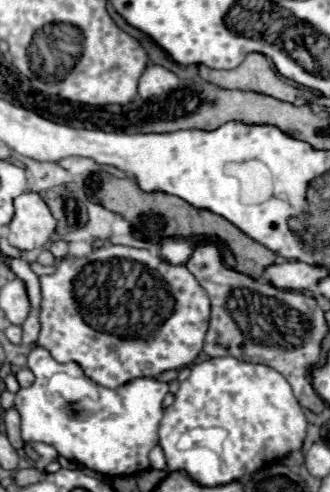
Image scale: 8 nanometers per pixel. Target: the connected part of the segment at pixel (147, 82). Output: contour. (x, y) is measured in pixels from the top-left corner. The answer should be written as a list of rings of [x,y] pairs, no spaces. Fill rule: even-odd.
[[[150,65],[144,75],[140,77],[140,83],[138,83],[138,95],[142,99],[148,99],[148,97],[154,97],[154,95],[160,95],[164,91],[170,91],[170,89],[176,89],[178,87],[178,77],[168,71],[166,67],[160,67],[160,65]]]

